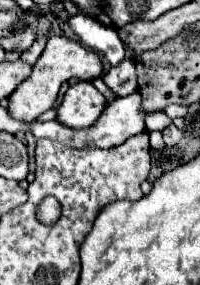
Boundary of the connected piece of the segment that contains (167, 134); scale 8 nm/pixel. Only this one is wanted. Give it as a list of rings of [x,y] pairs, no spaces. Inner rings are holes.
[[[169,124],[169,126],[163,130],[163,140],[165,140],[165,144],[167,144],[167,146],[177,144],[177,142],[181,140],[181,136],[183,136],[183,132],[181,132],[175,124]]]

